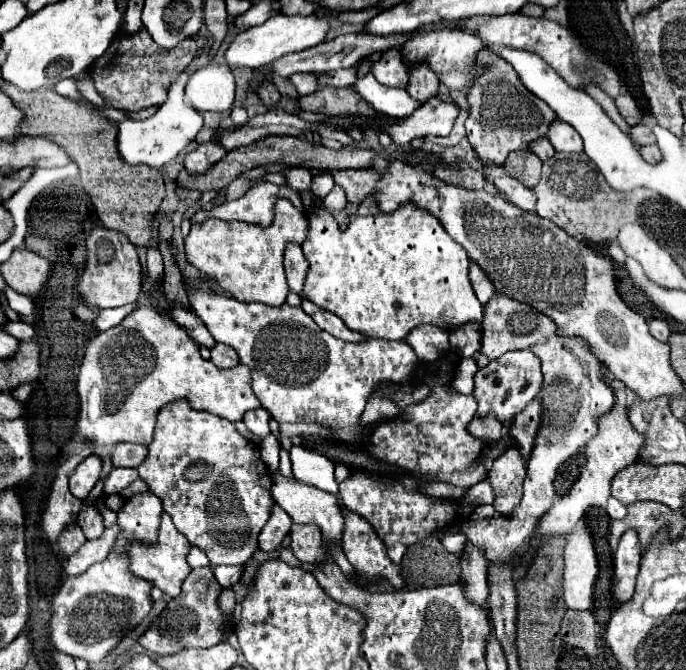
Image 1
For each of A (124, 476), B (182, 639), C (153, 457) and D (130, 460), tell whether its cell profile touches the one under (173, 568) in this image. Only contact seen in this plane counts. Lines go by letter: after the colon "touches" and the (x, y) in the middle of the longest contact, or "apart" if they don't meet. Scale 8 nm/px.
A: apart
B: touches (182, 583)
C: touches (178, 529)
D: apart

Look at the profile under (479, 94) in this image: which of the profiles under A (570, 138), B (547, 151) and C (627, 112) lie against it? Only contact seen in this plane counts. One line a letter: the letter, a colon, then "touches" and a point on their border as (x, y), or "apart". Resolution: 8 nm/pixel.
A: touches (549, 126)
B: touches (535, 140)
C: apart

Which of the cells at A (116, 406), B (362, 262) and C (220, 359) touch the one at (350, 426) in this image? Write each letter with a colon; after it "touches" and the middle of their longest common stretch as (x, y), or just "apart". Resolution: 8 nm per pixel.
A: touches (250, 383)
B: touches (384, 339)
C: touches (232, 348)

